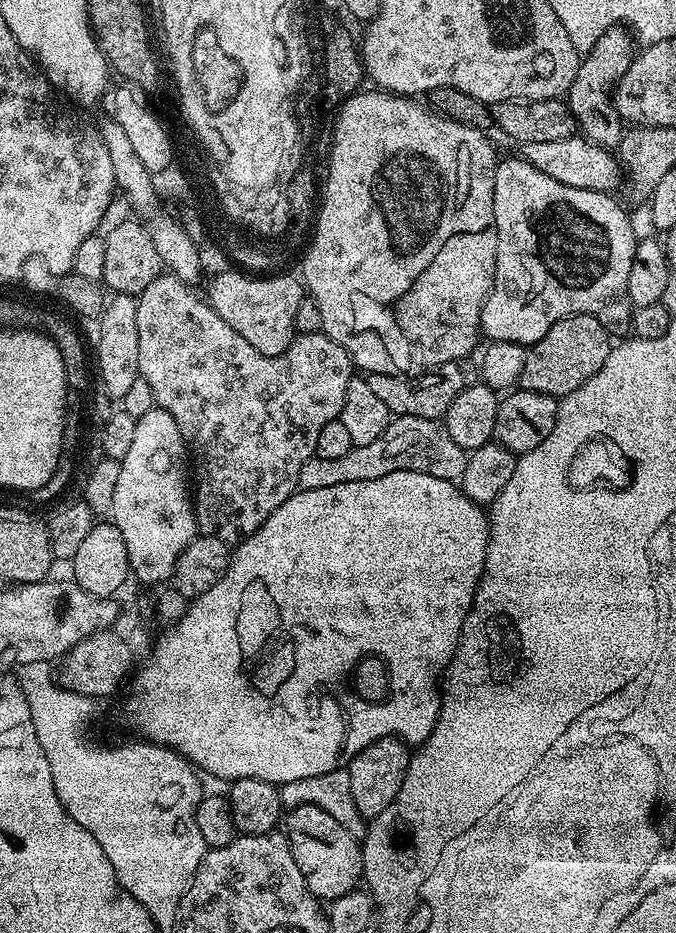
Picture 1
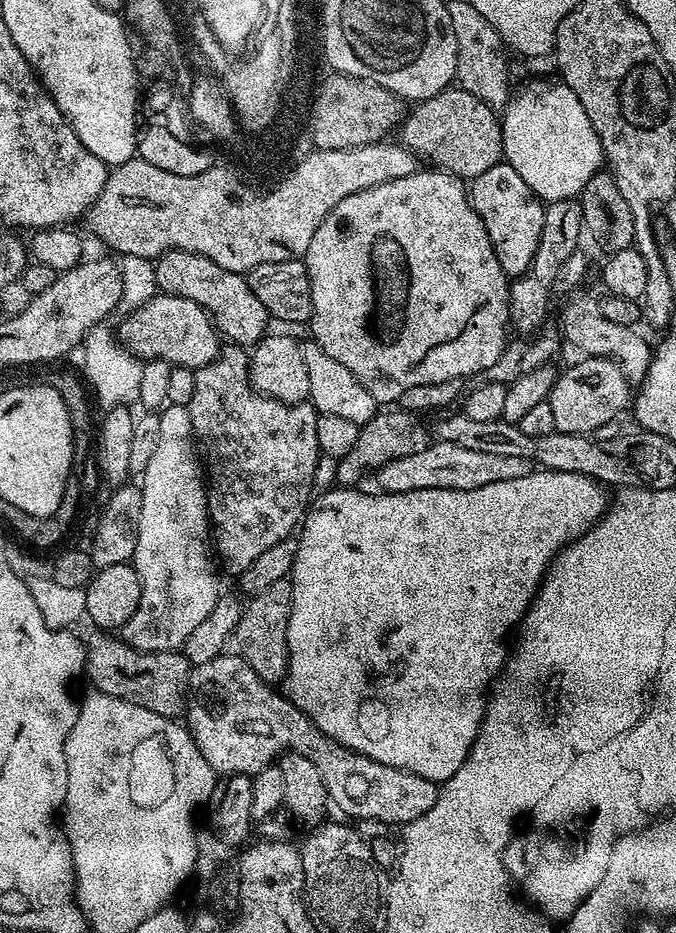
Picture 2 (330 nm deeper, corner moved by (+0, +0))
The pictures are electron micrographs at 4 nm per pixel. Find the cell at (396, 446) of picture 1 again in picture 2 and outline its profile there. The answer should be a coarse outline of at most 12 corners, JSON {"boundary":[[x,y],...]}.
{"boundary":[[436,440],[374,474],[380,492],[478,490],[529,461]]}

